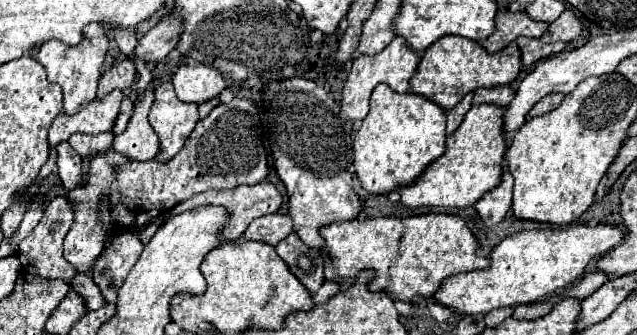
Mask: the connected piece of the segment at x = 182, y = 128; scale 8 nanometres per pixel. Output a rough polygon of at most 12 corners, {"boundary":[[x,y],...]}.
{"boundary":[[172,82],[156,88],[148,122],[160,138],[156,160],[176,156],[198,122]]}

